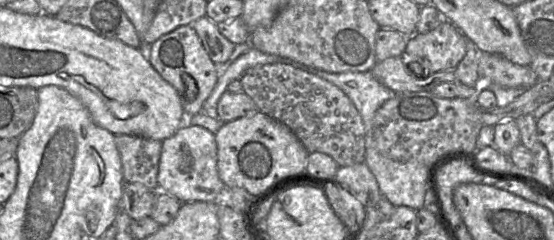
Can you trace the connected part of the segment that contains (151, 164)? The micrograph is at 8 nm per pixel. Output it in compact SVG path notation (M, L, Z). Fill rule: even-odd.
M115 135L124 182L140 183L150 190L159 190L157 175L162 142L137 135Z

